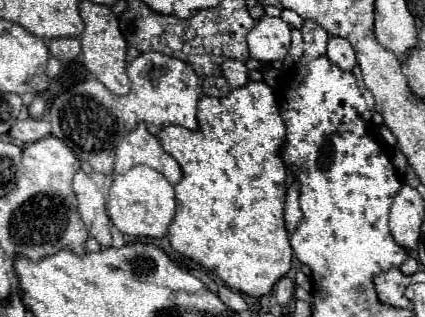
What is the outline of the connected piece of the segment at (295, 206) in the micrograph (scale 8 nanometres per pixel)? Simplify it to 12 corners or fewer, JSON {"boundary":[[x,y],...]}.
{"boundary":[[295,184],[285,194],[285,226],[293,232],[303,220]]}

